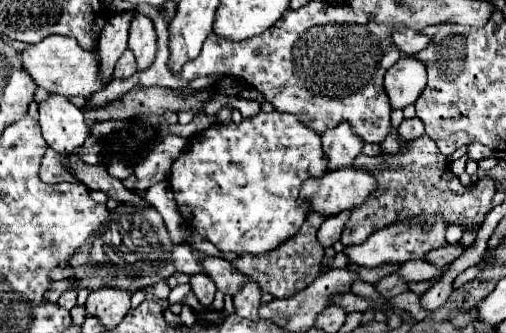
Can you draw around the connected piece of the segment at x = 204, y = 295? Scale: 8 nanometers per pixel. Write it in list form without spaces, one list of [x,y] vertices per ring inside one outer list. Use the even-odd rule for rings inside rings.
[[[196,273],[196,275],[190,275],[190,285],[192,285],[192,291],[198,297],[198,301],[202,305],[210,307],[217,291],[212,279],[208,275],[204,275],[204,273]]]

